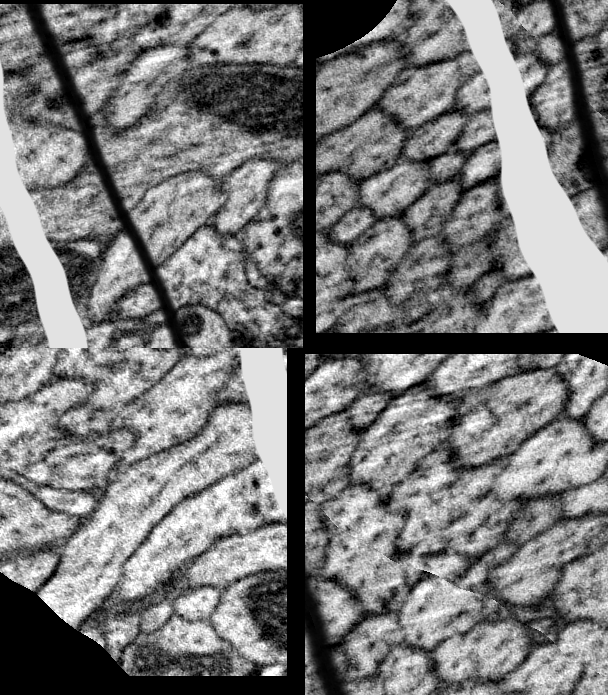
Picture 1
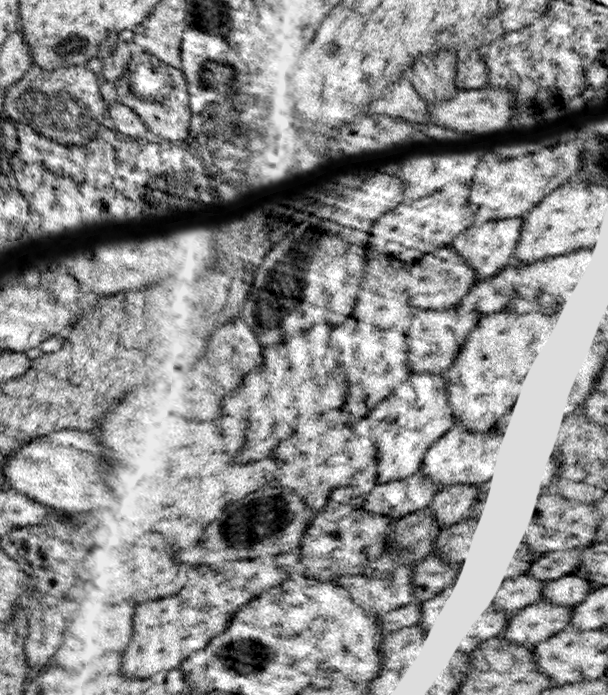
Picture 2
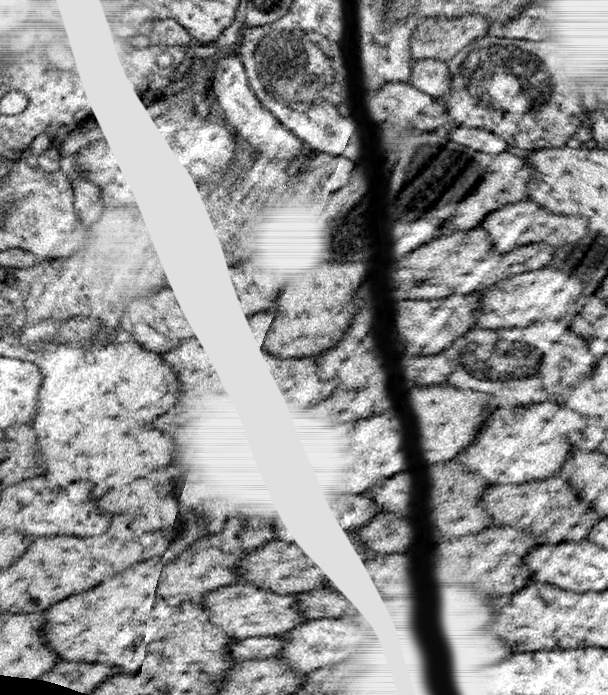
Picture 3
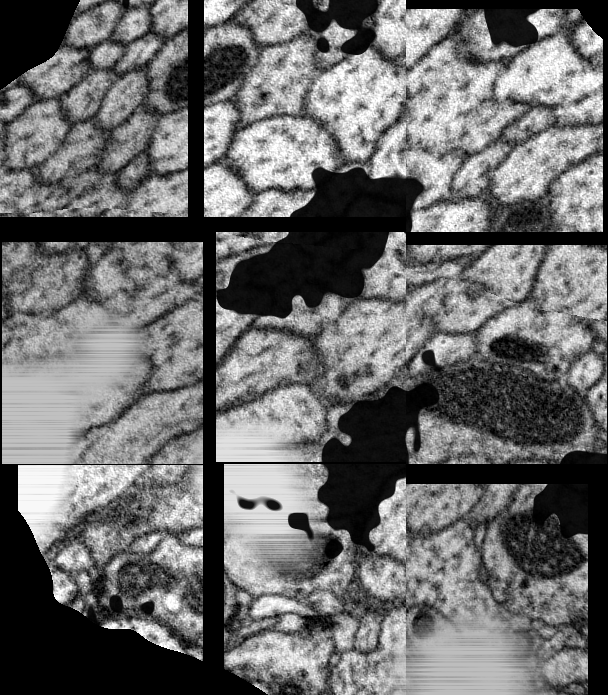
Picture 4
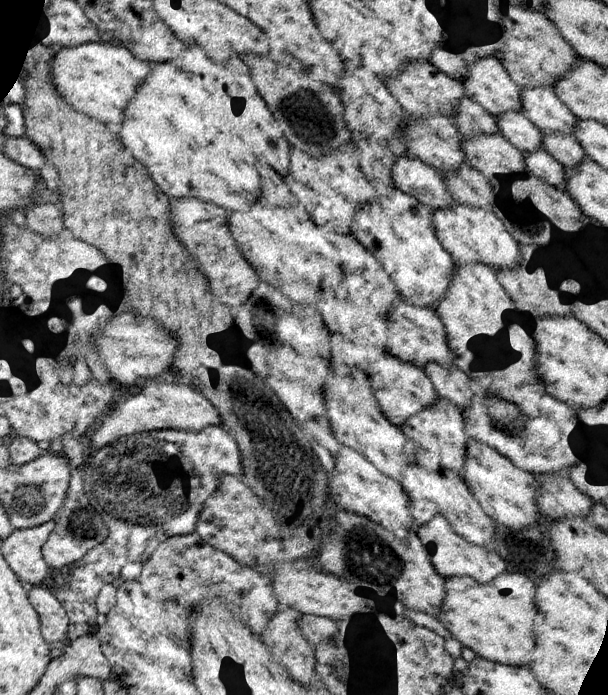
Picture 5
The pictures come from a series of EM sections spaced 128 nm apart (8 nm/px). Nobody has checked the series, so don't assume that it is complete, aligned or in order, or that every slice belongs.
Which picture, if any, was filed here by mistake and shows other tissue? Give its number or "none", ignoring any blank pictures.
none

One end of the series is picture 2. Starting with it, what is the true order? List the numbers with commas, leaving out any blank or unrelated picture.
2, 5, 3, 4, 1

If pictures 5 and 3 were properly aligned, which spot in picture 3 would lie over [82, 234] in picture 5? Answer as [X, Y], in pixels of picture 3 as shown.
[68, 266]

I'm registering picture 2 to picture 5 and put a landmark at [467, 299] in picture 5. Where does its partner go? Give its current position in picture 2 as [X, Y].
[454, 402]

